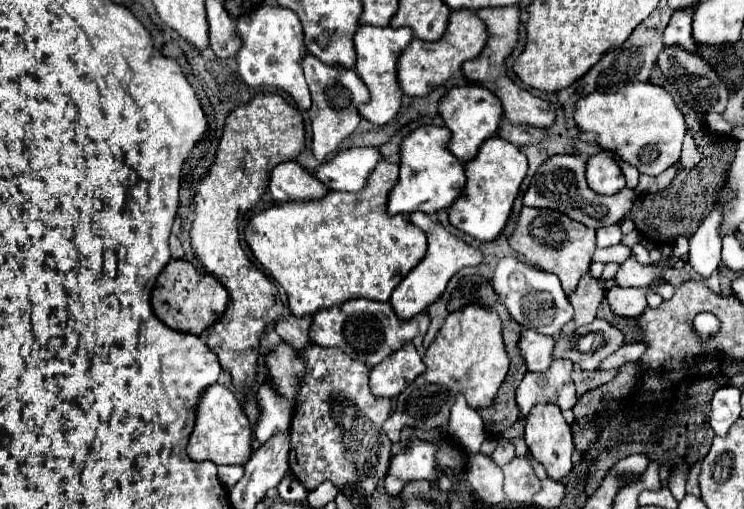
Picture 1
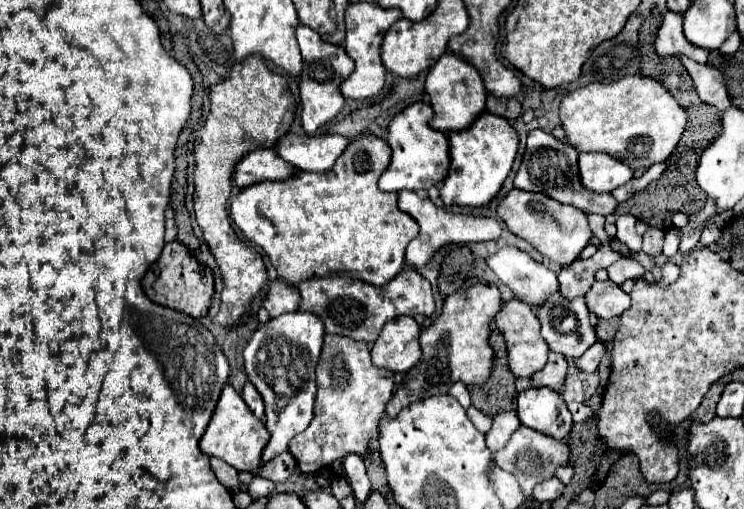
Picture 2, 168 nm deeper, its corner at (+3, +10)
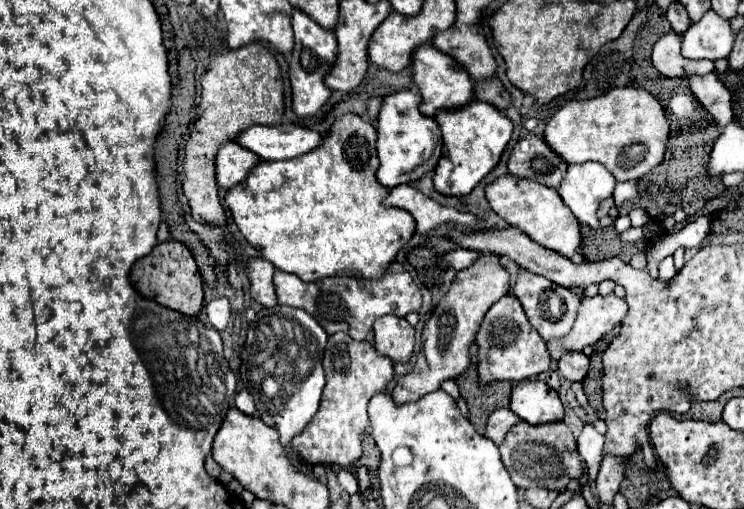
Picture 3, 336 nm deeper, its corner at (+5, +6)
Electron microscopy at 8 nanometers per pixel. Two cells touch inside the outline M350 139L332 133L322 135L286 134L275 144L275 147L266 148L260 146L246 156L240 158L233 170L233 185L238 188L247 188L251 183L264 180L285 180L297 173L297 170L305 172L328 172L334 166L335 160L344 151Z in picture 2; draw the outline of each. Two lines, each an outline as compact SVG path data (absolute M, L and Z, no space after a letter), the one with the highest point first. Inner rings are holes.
M332 133L322 135L286 134L275 144L278 156L294 169L328 172L350 139Z
M260 146L236 162L233 170L233 185L243 189L251 183L264 180L285 180L294 173L297 173L297 169L283 161L273 147Z

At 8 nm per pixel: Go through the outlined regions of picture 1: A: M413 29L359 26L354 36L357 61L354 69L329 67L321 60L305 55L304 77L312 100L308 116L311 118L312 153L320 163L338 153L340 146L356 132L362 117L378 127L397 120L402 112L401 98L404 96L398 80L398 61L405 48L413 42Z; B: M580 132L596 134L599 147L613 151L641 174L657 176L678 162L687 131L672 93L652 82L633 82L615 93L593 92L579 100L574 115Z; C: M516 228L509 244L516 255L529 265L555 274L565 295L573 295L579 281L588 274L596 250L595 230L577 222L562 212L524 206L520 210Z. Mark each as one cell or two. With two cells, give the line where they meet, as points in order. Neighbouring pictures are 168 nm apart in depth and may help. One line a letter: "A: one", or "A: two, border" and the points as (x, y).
A: two, border (354, 69), (369, 93), (368, 100), (357, 110), (361, 117)
B: one
C: one

